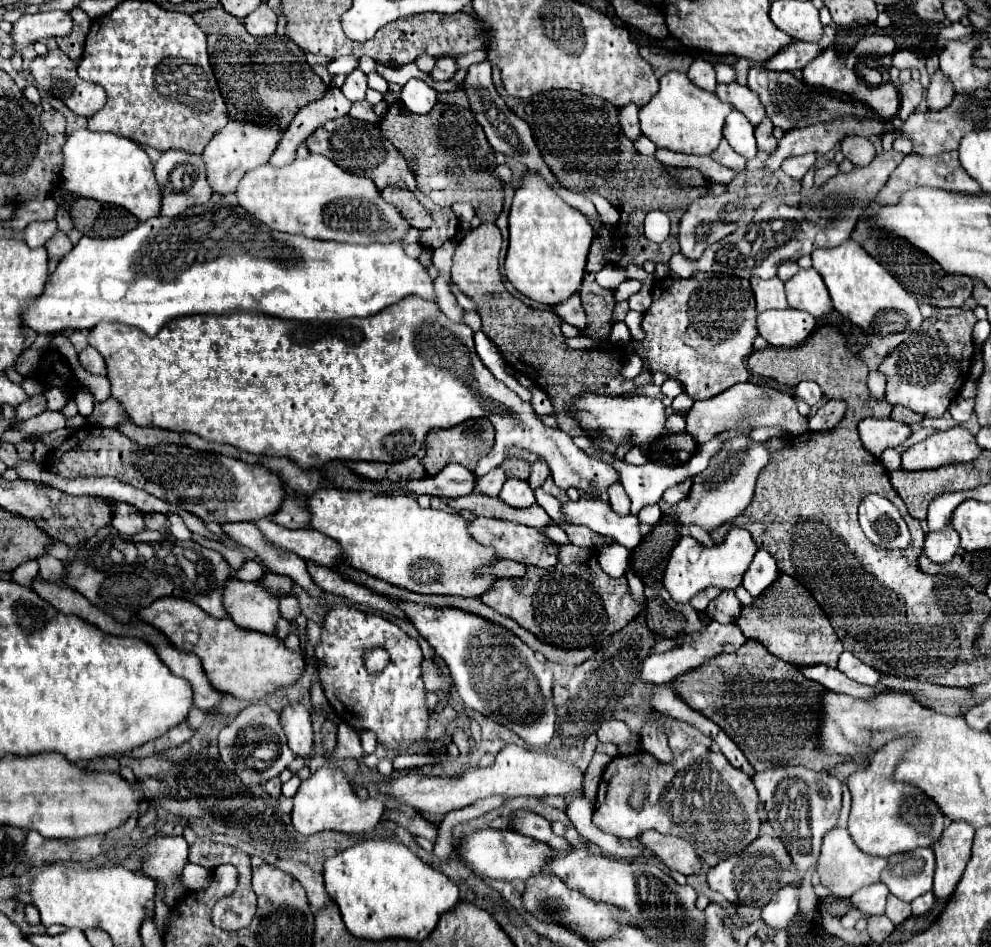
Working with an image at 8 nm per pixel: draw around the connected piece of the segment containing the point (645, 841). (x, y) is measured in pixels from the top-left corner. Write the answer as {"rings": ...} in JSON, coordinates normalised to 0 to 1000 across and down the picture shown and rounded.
{"rings":[[[652,878],[644,888],[676,918],[682,918],[690,924],[700,924],[706,920],[706,905],[698,897],[698,892],[686,884]]]}

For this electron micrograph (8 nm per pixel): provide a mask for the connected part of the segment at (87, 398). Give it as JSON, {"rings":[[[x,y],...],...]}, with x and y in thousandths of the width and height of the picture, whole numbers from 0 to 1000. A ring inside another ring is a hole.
{"rings":[[[81,413],[77,417],[77,428],[79,428],[79,436],[83,440],[89,440],[93,436],[93,432],[95,432],[95,419],[89,413]]]}

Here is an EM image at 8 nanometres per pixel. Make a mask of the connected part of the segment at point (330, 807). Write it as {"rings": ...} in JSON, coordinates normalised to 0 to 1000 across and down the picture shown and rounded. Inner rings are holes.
{"rings":[[[329,799],[329,808],[321,812],[313,823],[305,825],[301,837],[297,839],[297,854],[295,854],[295,871],[305,882],[317,882],[323,878],[345,878],[345,880],[367,880],[379,873],[387,859],[387,850],[381,842],[371,842],[363,846],[353,829],[353,820],[335,810],[333,801]]]}

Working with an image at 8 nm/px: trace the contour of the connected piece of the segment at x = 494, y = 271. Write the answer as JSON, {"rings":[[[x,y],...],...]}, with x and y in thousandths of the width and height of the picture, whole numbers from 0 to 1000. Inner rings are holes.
{"rings":[[[486,235],[484,240],[472,244],[460,261],[456,278],[456,295],[468,312],[472,312],[482,320],[486,335],[486,350],[503,364],[513,385],[521,390],[521,394],[533,396],[541,409],[553,415],[563,434],[561,442],[565,447],[565,453],[571,455],[575,461],[585,459],[587,453],[577,440],[573,440],[569,428],[575,428],[575,423],[587,413],[597,413],[616,419],[632,417],[640,409],[648,409],[654,402],[658,402],[658,396],[650,392],[640,402],[632,402],[626,398],[626,390],[634,379],[634,373],[628,362],[622,362],[620,371],[618,366],[612,369],[603,366],[597,371],[575,369],[571,364],[571,356],[565,350],[567,337],[563,333],[559,333],[557,328],[531,324],[525,316],[521,316],[511,307],[503,280],[505,259],[507,259],[507,248],[498,235]]]}

